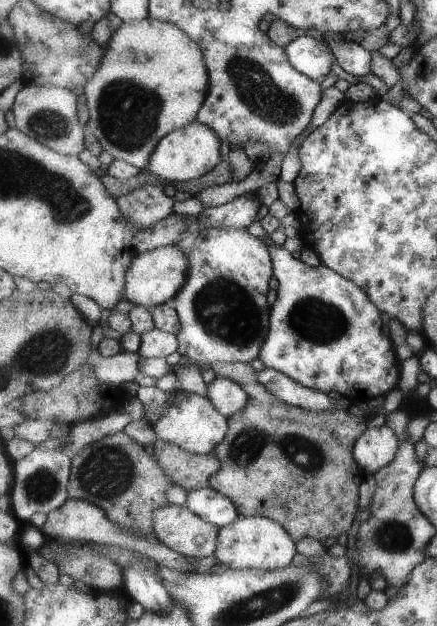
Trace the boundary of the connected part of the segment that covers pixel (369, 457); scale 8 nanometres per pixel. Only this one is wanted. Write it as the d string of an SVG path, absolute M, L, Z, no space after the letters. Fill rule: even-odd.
M388 424L376 428L368 428L362 437L356 440L354 458L356 462L375 476L396 460L400 450L400 436Z

